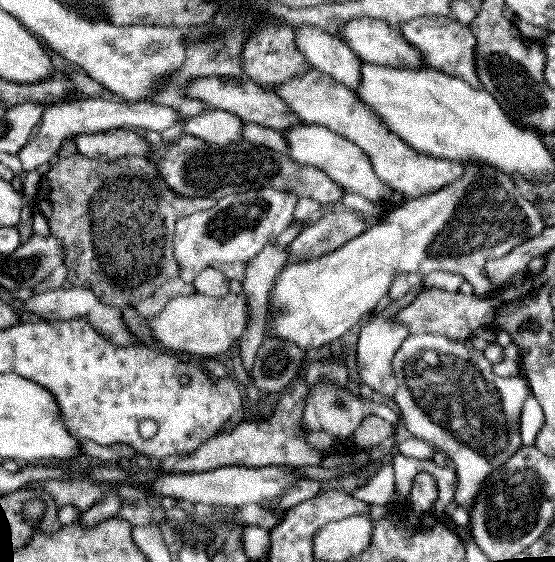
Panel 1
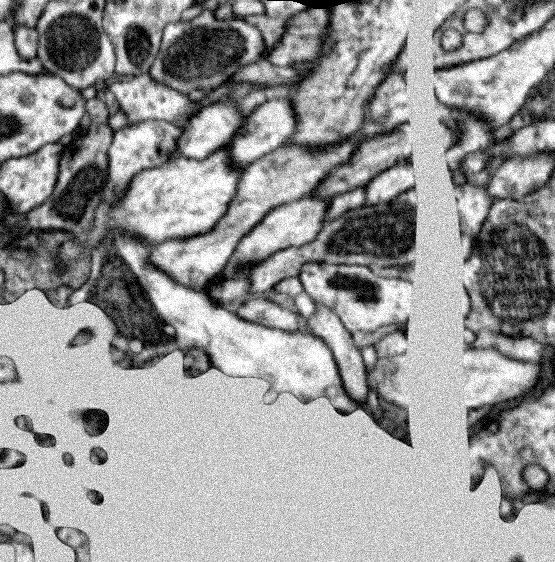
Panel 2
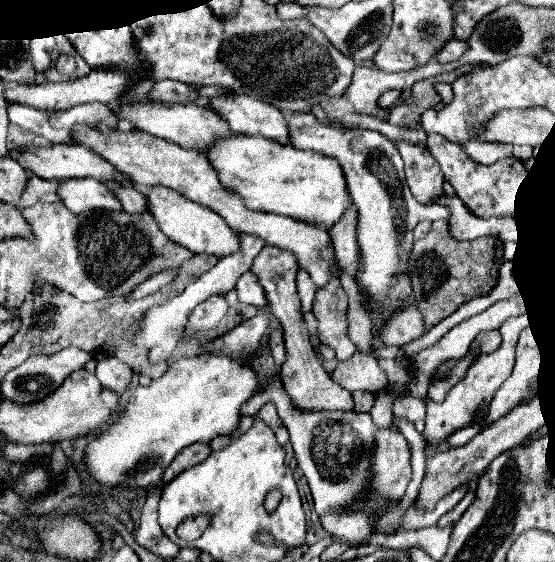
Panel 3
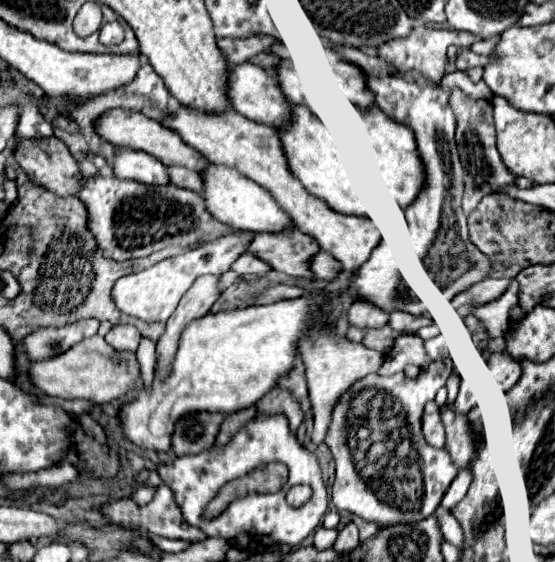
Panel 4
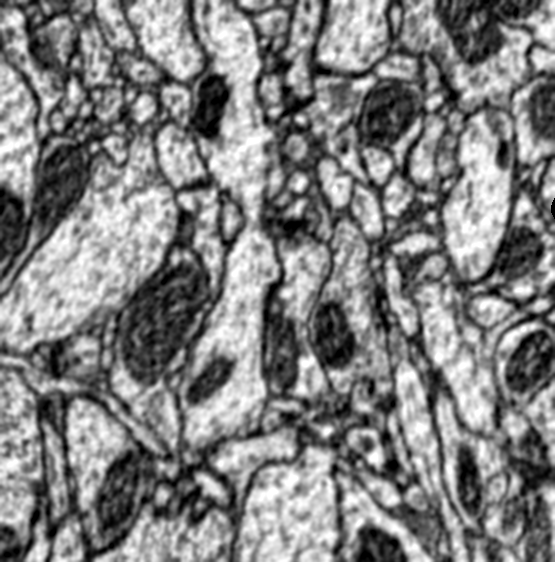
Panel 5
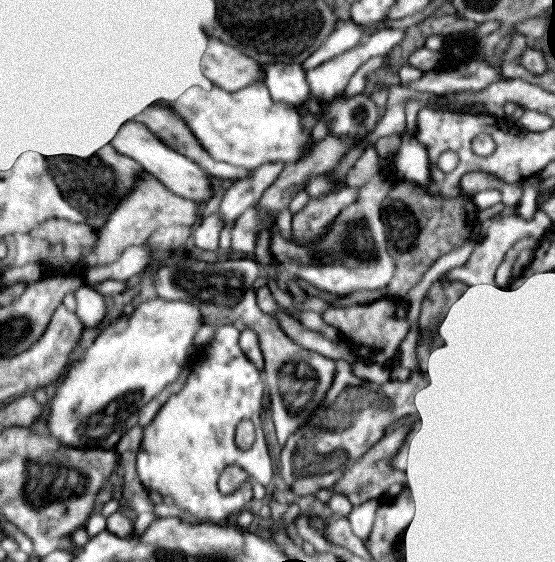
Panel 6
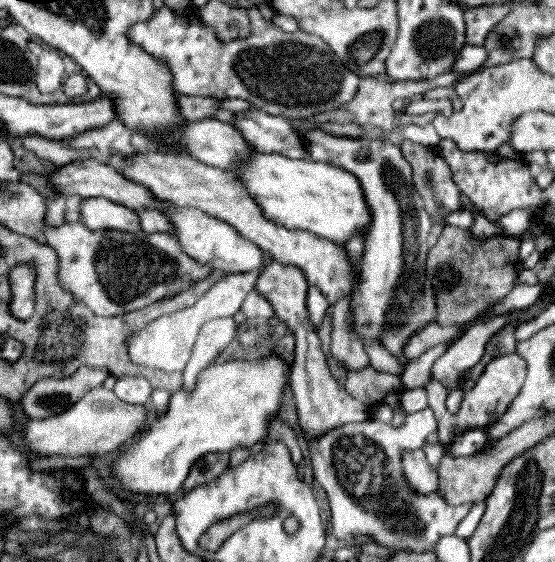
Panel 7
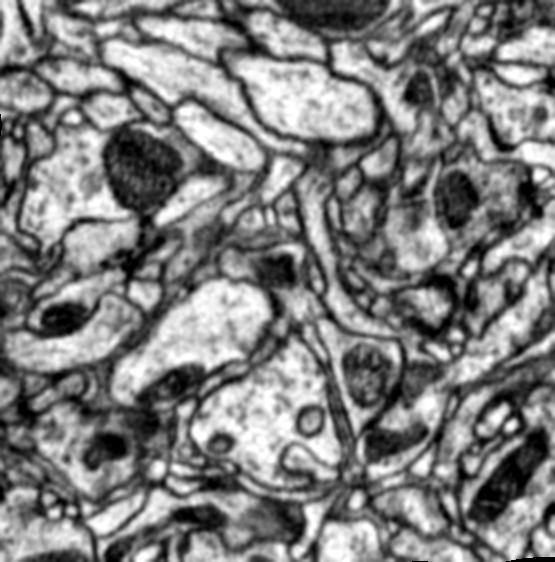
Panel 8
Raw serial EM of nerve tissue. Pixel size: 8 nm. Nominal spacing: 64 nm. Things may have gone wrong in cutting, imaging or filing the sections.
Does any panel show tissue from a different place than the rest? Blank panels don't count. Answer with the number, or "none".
5

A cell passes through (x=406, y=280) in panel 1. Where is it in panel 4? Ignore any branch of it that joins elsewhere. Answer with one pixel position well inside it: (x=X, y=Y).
(x=365, y=315)

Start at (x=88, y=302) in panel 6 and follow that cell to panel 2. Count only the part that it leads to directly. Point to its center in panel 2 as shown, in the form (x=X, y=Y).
(x=395, y=344)

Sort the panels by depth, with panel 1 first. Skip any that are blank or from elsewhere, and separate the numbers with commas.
1, 2, 4, 7, 3, 8, 6

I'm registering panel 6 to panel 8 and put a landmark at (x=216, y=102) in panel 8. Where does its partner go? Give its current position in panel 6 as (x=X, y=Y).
(x=169, y=134)

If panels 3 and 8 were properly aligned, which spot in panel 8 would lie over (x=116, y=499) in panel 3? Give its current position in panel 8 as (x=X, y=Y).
(x=146, y=414)

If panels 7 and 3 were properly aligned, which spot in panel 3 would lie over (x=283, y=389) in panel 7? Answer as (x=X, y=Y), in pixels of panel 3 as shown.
(x=269, y=377)

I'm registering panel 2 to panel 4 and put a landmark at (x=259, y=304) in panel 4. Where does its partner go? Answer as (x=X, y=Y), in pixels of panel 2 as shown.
(x=270, y=326)

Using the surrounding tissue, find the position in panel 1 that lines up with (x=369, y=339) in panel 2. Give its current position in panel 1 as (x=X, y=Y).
(x=229, y=273)

